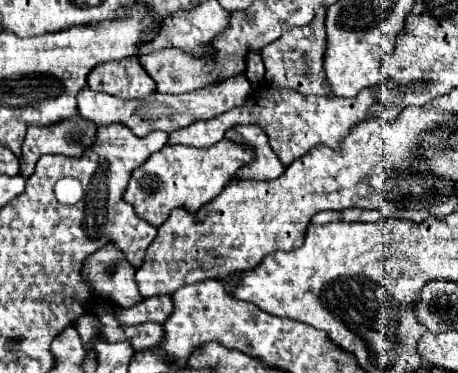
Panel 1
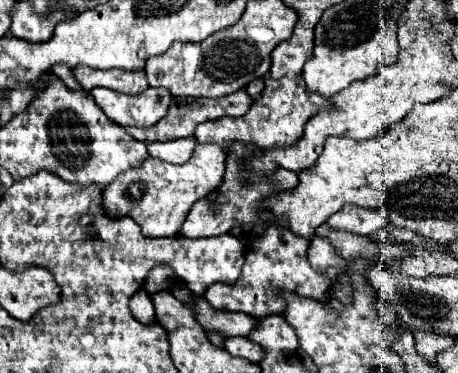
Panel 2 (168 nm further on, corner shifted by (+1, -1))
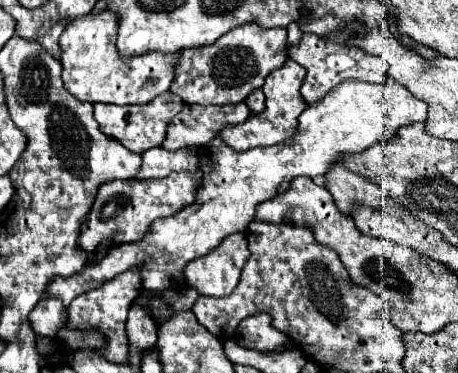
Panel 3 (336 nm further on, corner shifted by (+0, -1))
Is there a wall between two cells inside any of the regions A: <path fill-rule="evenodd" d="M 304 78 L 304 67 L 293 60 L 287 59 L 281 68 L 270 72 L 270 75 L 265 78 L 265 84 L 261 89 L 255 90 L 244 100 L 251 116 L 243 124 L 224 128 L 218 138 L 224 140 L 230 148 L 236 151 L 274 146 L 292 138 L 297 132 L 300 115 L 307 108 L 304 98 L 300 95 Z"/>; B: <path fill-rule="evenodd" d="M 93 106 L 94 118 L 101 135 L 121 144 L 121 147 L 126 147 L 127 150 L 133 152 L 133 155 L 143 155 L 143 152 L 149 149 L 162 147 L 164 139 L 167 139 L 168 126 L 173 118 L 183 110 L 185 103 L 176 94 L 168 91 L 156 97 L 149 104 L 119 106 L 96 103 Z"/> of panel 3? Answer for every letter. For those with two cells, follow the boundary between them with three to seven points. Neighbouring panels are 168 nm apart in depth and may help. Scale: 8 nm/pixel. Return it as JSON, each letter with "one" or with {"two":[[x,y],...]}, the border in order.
{"A":{"two":[[261,89],[264,94],[265,107],[258,114],[251,115]]},"B":"one"}

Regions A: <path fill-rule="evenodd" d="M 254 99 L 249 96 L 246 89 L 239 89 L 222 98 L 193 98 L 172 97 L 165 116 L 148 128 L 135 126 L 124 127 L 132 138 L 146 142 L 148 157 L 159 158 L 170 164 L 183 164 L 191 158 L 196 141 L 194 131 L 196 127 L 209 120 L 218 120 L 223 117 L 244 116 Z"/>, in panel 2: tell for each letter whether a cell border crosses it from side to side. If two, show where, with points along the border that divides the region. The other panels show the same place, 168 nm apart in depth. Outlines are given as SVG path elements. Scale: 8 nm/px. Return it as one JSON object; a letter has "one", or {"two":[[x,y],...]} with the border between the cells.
{"A":{"two":[[193,136],[187,135],[174,139],[157,139],[146,142]]}}

